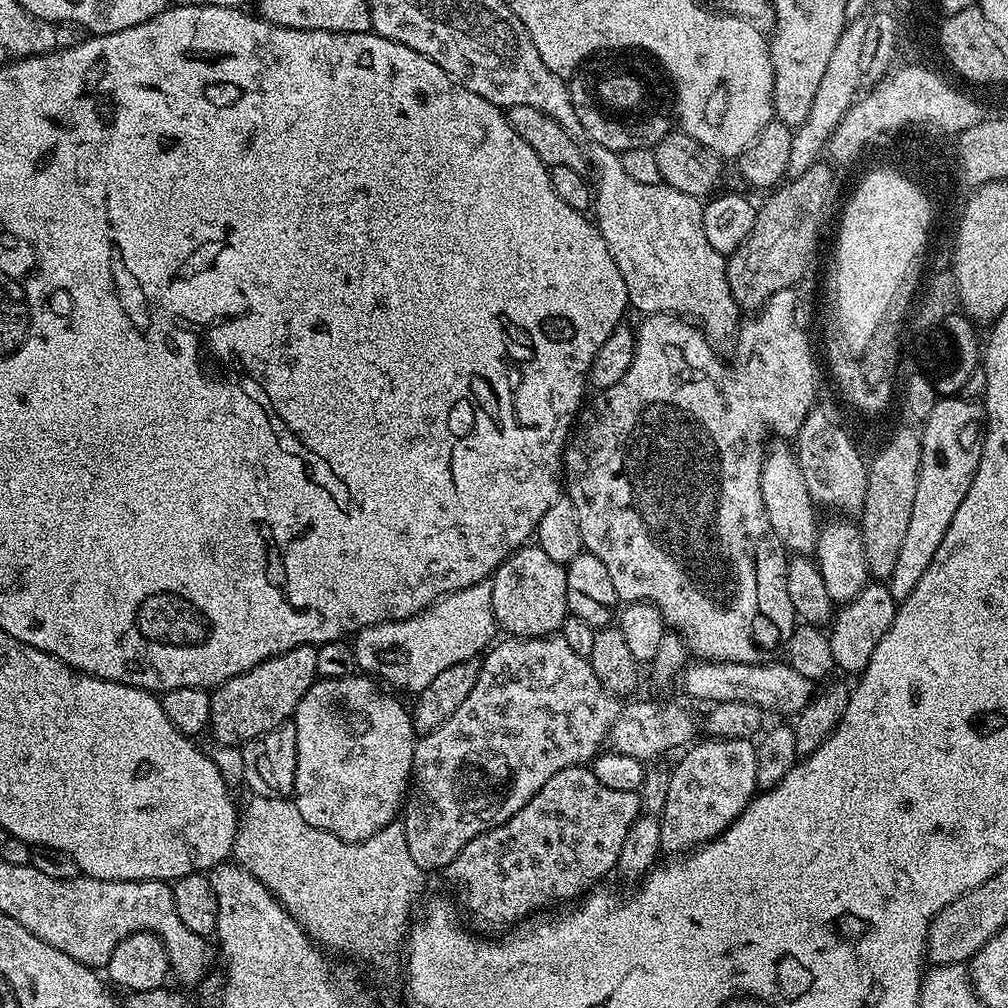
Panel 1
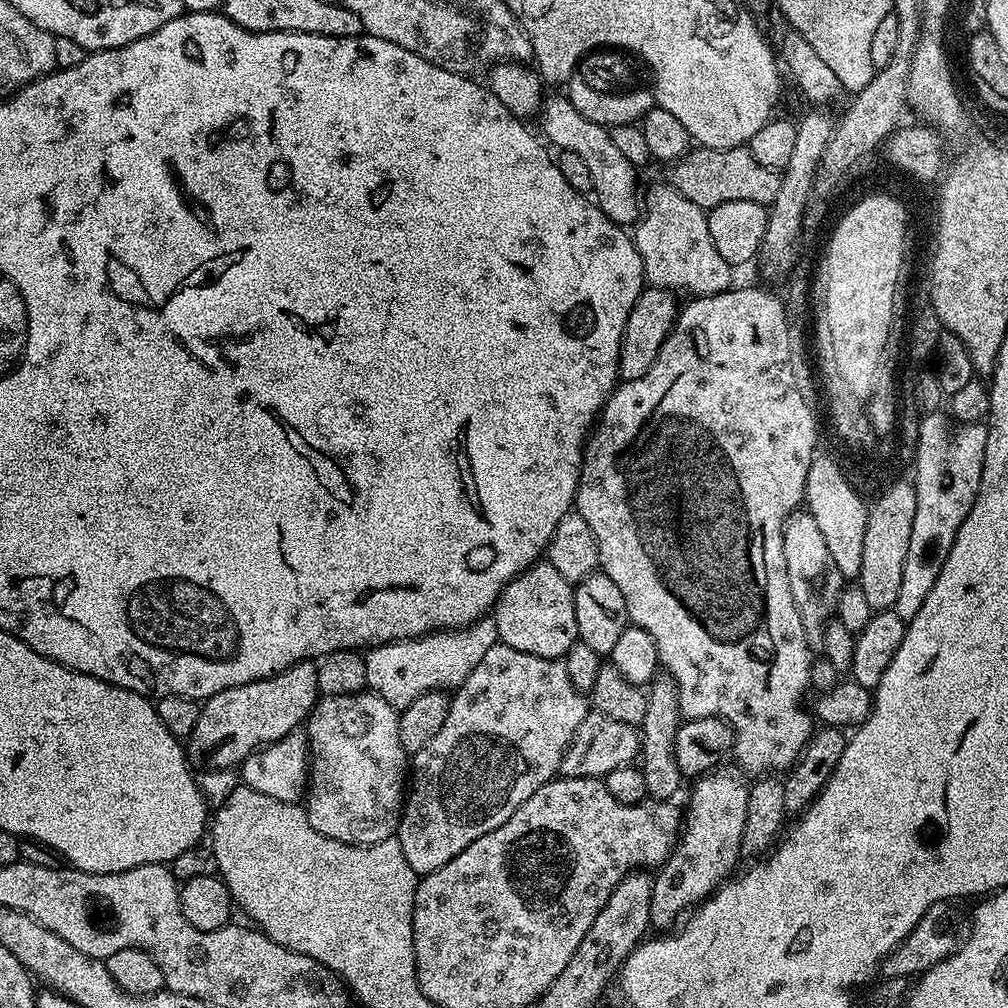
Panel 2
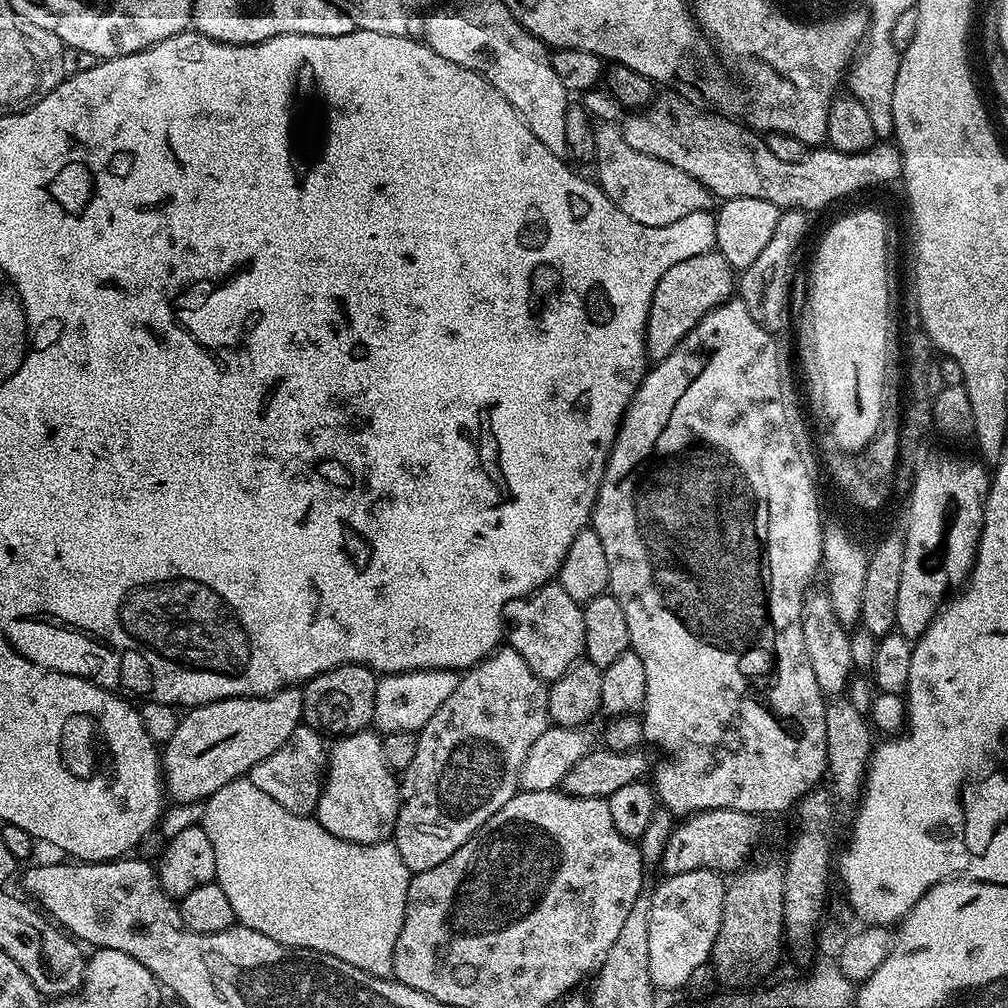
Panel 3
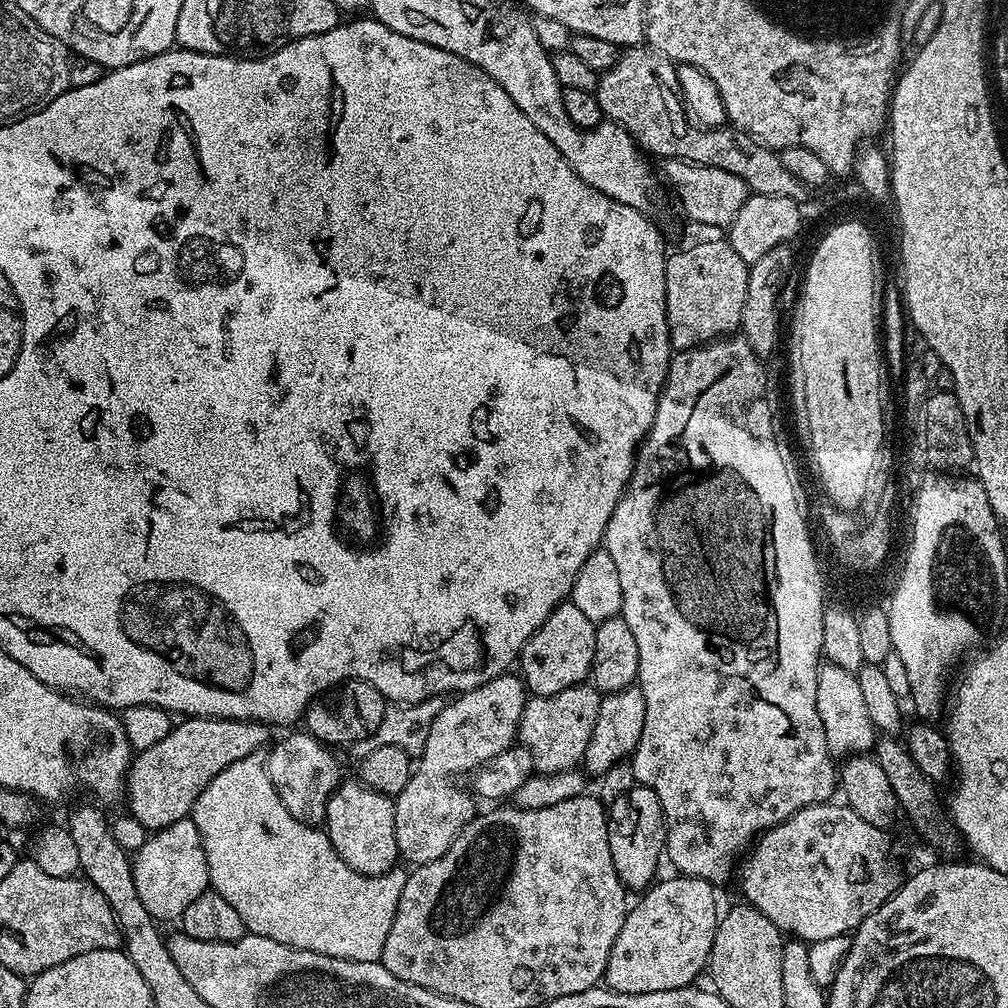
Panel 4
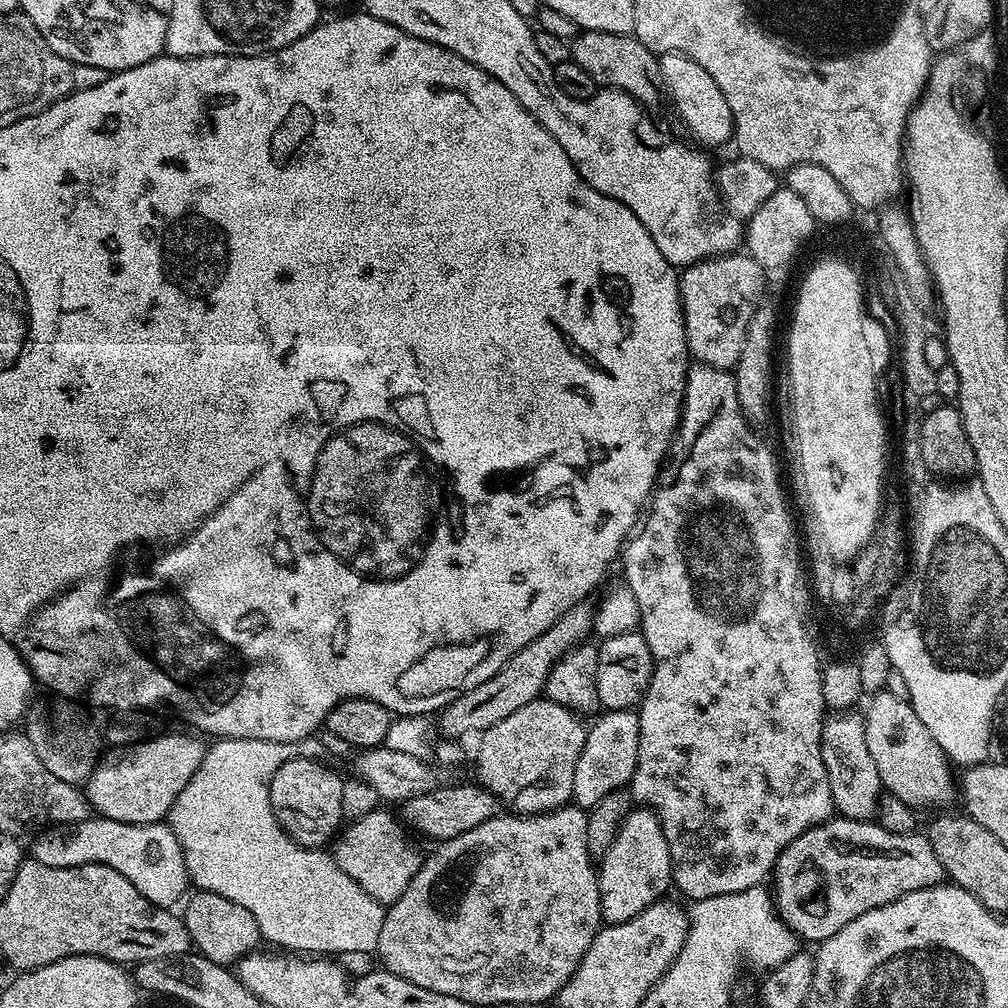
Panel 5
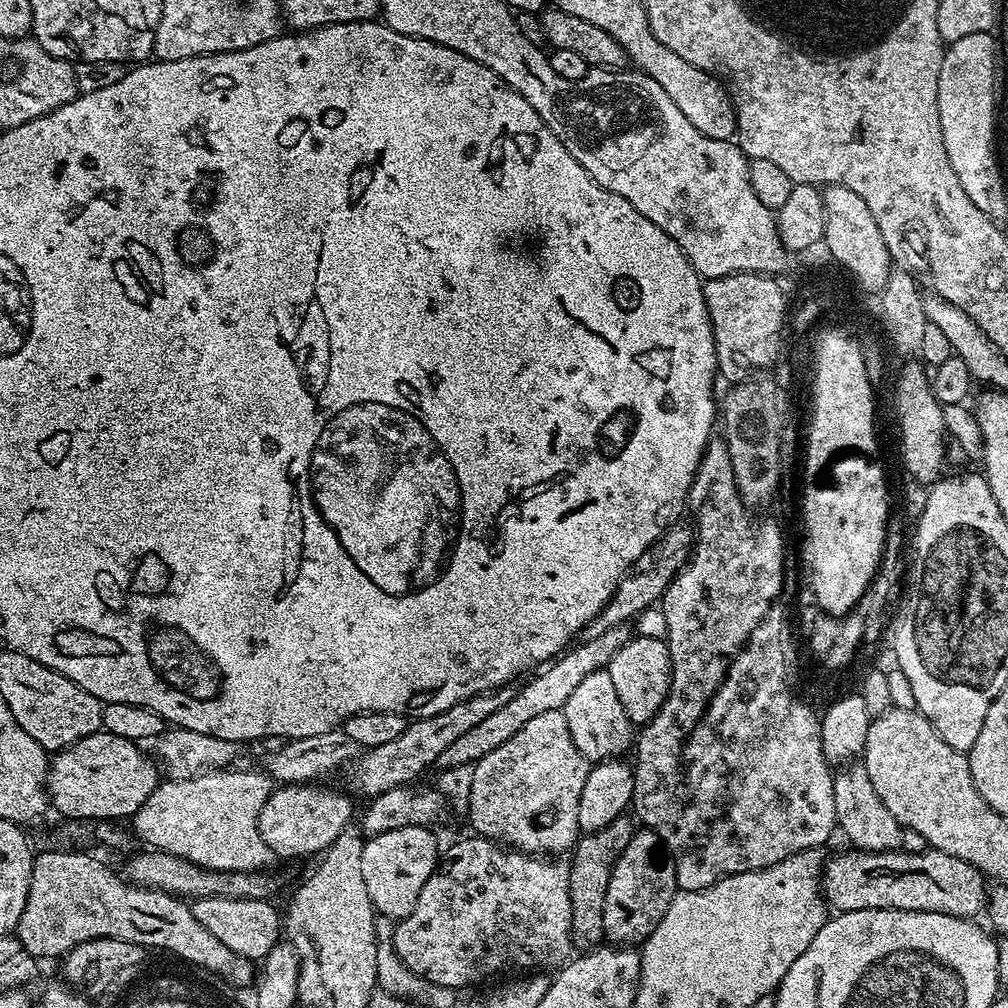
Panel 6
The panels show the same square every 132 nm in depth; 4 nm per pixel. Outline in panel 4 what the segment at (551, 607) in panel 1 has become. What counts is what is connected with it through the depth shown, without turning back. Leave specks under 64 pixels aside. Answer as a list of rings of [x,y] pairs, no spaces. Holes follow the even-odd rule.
[[[571,602],[559,604],[542,622],[542,626],[524,644],[518,657],[519,675],[532,696],[558,694],[575,684],[583,684],[591,677],[594,662],[596,625]]]

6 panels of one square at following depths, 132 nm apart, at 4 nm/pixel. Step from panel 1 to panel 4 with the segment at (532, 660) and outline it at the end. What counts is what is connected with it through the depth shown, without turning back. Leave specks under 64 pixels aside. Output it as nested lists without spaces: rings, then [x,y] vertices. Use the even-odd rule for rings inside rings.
[[[505,674],[449,699],[452,701],[445,703],[433,718],[412,777],[394,798],[398,850],[403,859],[409,860],[409,865],[419,866],[442,858],[454,846],[454,838],[477,815],[477,801],[471,791],[460,789],[459,776],[467,777],[473,770],[491,764],[495,756],[517,743],[520,719],[529,699],[523,679],[516,674]]]

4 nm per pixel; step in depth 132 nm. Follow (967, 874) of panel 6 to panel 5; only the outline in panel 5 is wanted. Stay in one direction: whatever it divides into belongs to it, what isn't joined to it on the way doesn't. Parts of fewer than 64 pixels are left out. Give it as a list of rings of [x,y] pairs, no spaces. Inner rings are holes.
[[[837,815],[798,834],[798,838],[794,838],[794,842],[782,850],[772,870],[770,884],[774,889],[776,913],[781,920],[789,924],[801,941],[819,942],[838,934],[838,930],[842,930],[846,922],[854,922],[858,914],[886,906],[914,890],[941,883],[945,876],[942,863],[934,854],[927,835],[919,831],[890,834],[881,824],[872,820],[847,820],[845,816]]]

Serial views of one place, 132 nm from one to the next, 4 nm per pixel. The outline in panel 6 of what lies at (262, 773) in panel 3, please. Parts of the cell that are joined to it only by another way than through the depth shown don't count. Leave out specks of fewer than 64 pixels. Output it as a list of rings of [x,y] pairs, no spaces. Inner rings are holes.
[[[312,782],[285,784],[277,787],[266,798],[266,806],[262,806],[262,814],[258,814],[258,834],[262,834],[262,842],[266,842],[273,857],[312,855],[315,857],[317,854],[323,853],[325,848],[329,848],[334,842],[334,838],[338,838],[338,834],[342,834],[342,830],[353,819],[352,803],[354,800],[351,795],[345,794],[343,791],[341,791],[342,793],[331,792],[328,788],[316,787],[320,786]]]

